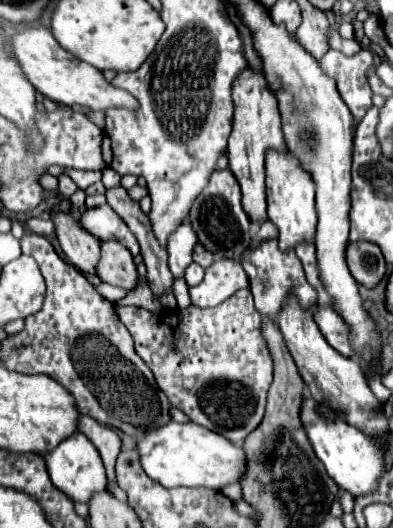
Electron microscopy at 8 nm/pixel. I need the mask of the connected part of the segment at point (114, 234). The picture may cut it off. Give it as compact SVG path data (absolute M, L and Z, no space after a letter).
M108 204L88 208L80 218L80 226L84 226L84 230L88 230L88 234L98 238L100 242L116 240L116 242L124 244L132 256L140 254L140 246L138 246L134 234L128 230L126 222Z

